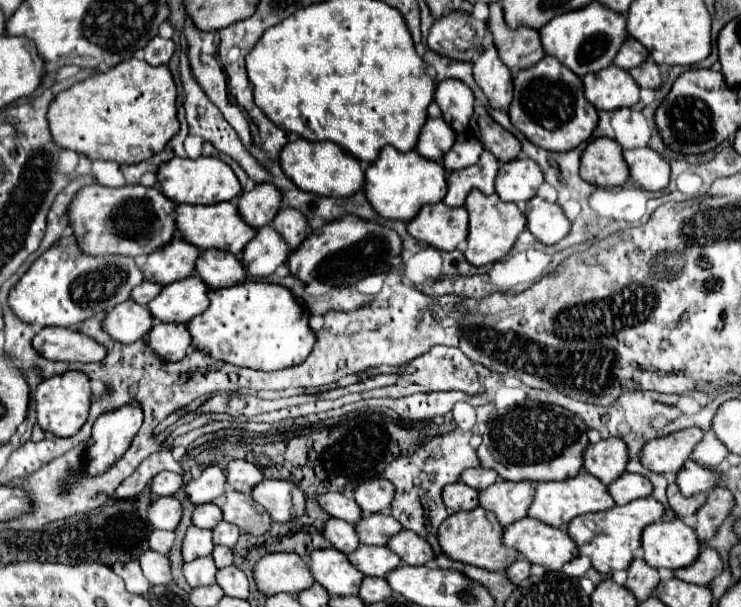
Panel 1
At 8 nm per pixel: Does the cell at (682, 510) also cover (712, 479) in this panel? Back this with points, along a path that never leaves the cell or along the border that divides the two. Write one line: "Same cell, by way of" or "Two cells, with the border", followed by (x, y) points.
Two cells, with the border (674, 477), (677, 487), (680, 487), (680, 492), (685, 497), (692, 497), (697, 493), (707, 493)

